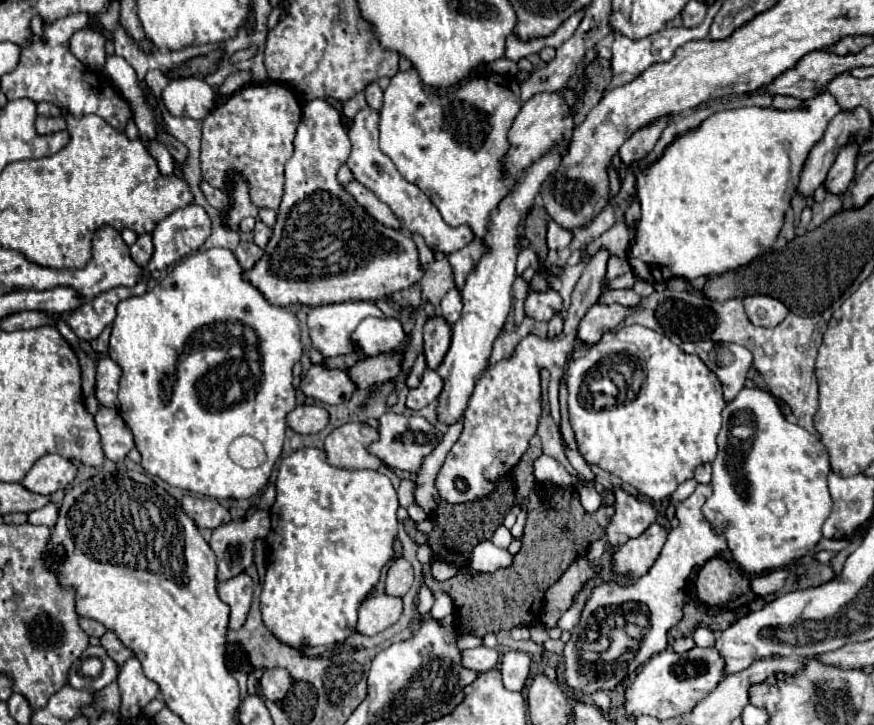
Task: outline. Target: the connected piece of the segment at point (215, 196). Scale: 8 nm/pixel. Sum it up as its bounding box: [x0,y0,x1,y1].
[201,182,229,208]

